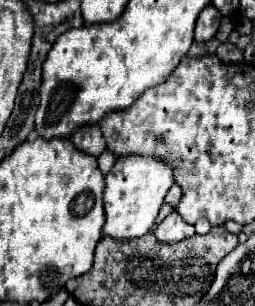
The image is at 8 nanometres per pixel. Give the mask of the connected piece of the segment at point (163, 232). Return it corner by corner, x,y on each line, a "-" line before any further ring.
171,212
161,224
157,224
153,228
153,234
155,234
157,242
173,244
173,242
181,242
181,240
193,236
195,228
191,224
187,224
177,212

